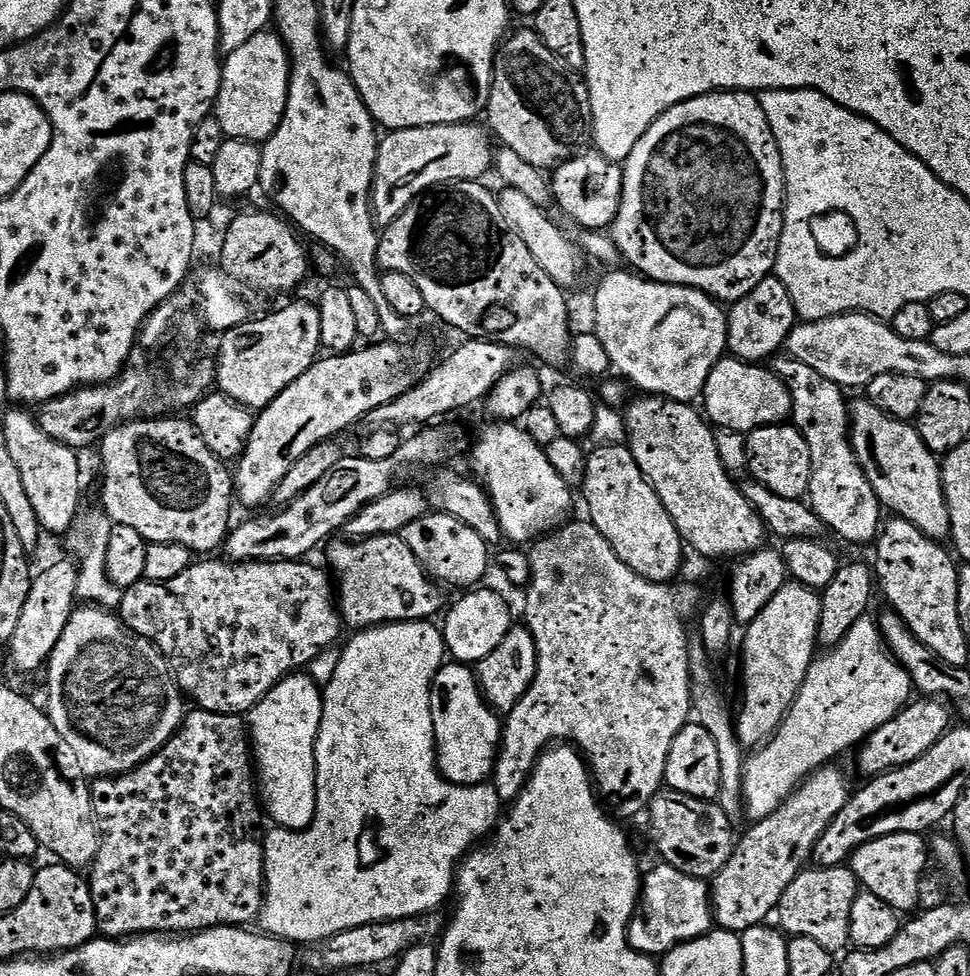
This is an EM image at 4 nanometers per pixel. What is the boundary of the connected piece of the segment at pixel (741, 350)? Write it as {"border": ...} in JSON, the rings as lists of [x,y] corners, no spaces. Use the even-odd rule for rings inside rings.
{"border":[[[776,275],[767,276],[750,294],[735,301],[727,309],[728,347],[727,351],[735,359],[745,362],[768,362],[788,343],[788,336],[798,323],[796,307],[782,282]]]}

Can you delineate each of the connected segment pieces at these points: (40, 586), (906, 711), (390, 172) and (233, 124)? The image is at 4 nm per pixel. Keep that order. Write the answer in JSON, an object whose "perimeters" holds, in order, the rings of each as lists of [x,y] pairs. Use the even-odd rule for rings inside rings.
{"perimeters":[[[[60,560],[52,564],[44,573],[37,575],[32,581],[32,589],[22,606],[22,614],[18,618],[18,626],[12,632],[12,664],[20,672],[36,672],[45,667],[52,651],[58,646],[66,626],[74,611],[72,603],[78,600],[76,581],[78,568],[75,563]]],[[[920,698],[917,704],[915,702],[909,703],[896,713],[893,720],[886,722],[879,730],[873,732],[867,740],[863,741],[862,747],[859,749],[859,752],[861,751],[860,768],[868,775],[866,777],[875,778],[883,776],[884,773],[904,770],[915,762],[925,759],[928,751],[949,731],[948,708],[944,704],[947,703],[941,702],[936,698]]],[[[479,123],[463,124],[431,124],[425,128],[397,128],[381,139],[376,154],[376,175],[372,189],[371,207],[381,225],[387,226],[408,209],[413,202],[419,200],[425,192],[431,192],[441,186],[465,180],[479,181],[494,164],[493,137],[487,127],[479,128]]],[[[275,31],[259,32],[254,38],[250,38],[250,42],[238,46],[238,50],[227,53],[220,74],[220,92],[214,101],[214,116],[220,121],[225,137],[264,142],[268,137],[273,136],[286,111],[289,75],[290,53]]]]}

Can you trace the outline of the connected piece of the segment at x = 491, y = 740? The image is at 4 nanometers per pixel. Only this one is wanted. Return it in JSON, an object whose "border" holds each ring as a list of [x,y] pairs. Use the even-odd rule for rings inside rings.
{"border":[[[448,662],[432,679],[432,721],[436,727],[436,759],[440,775],[457,786],[480,786],[493,775],[498,749],[502,743],[502,720],[486,703],[471,667],[459,662]]]}

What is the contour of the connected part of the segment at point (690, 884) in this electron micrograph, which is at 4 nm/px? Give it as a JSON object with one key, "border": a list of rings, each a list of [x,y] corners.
{"border":[[[668,863],[658,864],[649,876],[647,873],[643,877],[642,911],[633,916],[628,926],[628,946],[653,958],[663,957],[671,948],[687,940],[706,936],[714,928],[709,885],[703,879],[682,873]]]}

